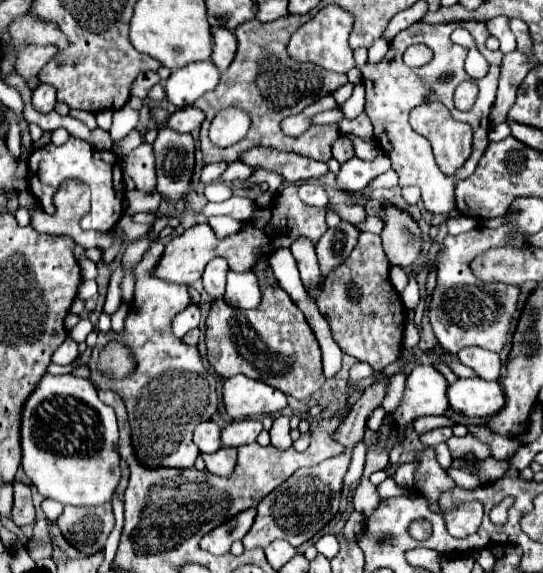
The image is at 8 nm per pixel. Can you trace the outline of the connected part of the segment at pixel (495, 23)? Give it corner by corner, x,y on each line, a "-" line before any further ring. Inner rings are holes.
495,17
495,19
487,21
489,33
495,35
501,41
501,51
503,53
509,53
509,51
515,49
515,35
509,29
509,21
511,21
509,17

